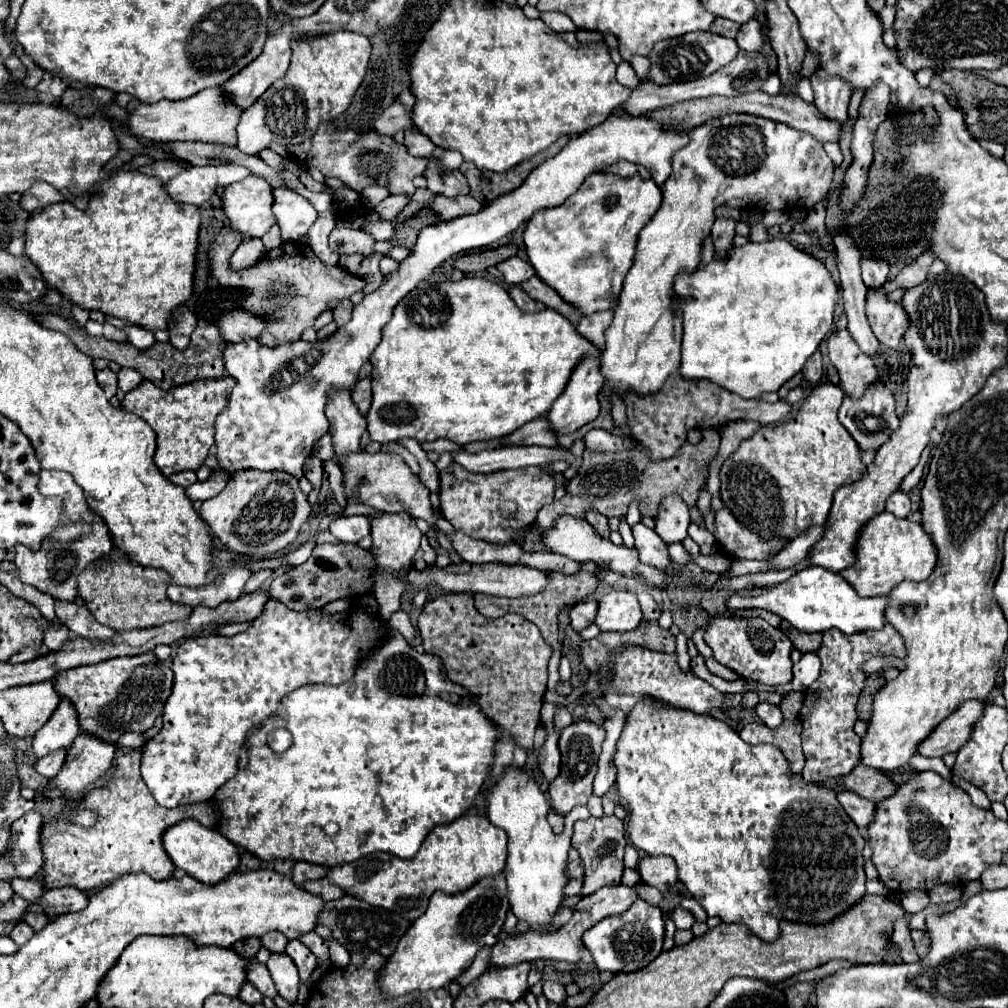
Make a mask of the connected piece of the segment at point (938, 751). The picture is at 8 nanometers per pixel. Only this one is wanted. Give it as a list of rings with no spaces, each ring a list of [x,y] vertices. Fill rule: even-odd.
[[[986,700],[964,702],[952,716],[948,716],[948,720],[944,720],[944,724],[932,732],[932,736],[918,746],[918,754],[944,756],[948,752],[958,752],[972,736],[972,728],[976,720],[980,720],[980,712],[984,712],[984,708]]]

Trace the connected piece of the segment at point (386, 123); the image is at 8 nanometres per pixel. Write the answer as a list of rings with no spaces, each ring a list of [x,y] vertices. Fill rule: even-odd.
[[[394,102],[390,108],[386,108],[374,122],[376,130],[386,136],[394,136],[398,130],[408,132],[414,128],[410,114],[406,112],[406,106],[400,102]]]

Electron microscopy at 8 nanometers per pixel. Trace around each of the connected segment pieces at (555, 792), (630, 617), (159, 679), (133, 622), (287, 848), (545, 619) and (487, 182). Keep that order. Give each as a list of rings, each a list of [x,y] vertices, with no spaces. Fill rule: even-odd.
[[[588,720],[572,722],[570,726],[566,726],[562,730],[560,742],[558,742],[560,754],[562,754],[562,766],[560,766],[560,774],[550,782],[550,790],[548,790],[554,812],[564,816],[574,806],[588,802],[588,798],[592,796],[592,782],[594,782],[594,776],[598,770],[598,756],[600,756],[604,738],[606,738],[604,728],[600,728]]]
[[[612,590],[598,602],[596,624],[600,630],[628,632],[634,630],[642,620],[642,610],[634,592]]]
[[[146,652],[140,656],[104,660],[104,664],[90,664],[88,668],[70,668],[68,672],[60,672],[52,684],[56,692],[76,708],[78,724],[84,734],[108,744],[118,744],[122,734],[142,734],[154,726],[172,690],[172,670],[168,662]]]
[[[98,560],[92,562],[80,576],[78,576],[78,594],[86,600],[88,610],[94,618],[110,626],[116,632],[136,630],[136,628],[154,628],[166,622],[184,620],[192,614],[192,608],[176,604],[168,600],[166,588],[170,584],[168,572],[160,568],[148,568],[134,562],[106,562]]]
[[[394,632],[390,636],[388,644],[384,644],[380,650],[372,652],[366,660],[362,660],[358,670],[362,670],[362,672],[358,672],[354,680],[344,682],[340,686],[310,684],[310,686],[298,688],[296,692],[292,692],[290,696],[286,696],[282,700],[276,714],[272,714],[256,732],[252,732],[248,736],[246,746],[240,750],[236,776],[232,776],[232,780],[228,780],[214,796],[214,802],[218,804],[218,810],[222,814],[222,822],[220,822],[218,830],[226,838],[230,838],[234,844],[244,846],[248,852],[252,852],[254,856],[258,856],[262,860],[292,858],[292,860],[320,864],[326,868],[340,866],[344,862],[354,862],[360,856],[366,856],[372,852],[388,852],[388,854],[396,854],[400,858],[412,858],[418,852],[426,834],[436,824],[454,822],[458,816],[462,816],[470,808],[474,808],[476,796],[480,794],[480,790],[490,774],[490,766],[494,762],[494,748],[500,738],[500,728],[496,726],[496,722],[488,720],[488,716],[484,716],[480,712],[480,708],[476,708],[476,700],[472,700],[472,696],[468,696],[468,690],[464,686],[452,684],[454,686],[452,692],[446,692],[446,684],[450,684],[450,680],[444,676],[442,660],[432,654],[418,654],[398,632]],[[274,728],[286,728],[294,736],[292,746],[282,754],[272,752],[266,744],[266,736]]]
[[[582,564],[582,570],[578,574],[562,574],[562,572],[548,572],[550,576],[550,584],[538,594],[538,596],[526,596],[526,598],[500,598],[500,596],[488,596],[488,594],[476,594],[474,596],[474,602],[476,602],[476,608],[480,614],[488,616],[488,618],[498,618],[498,616],[504,616],[506,612],[516,612],[524,618],[528,618],[530,622],[534,622],[546,644],[552,646],[552,658],[550,658],[550,664],[548,664],[548,688],[554,690],[556,684],[558,684],[558,662],[562,658],[562,646],[560,646],[560,636],[558,636],[558,614],[560,610],[568,604],[568,600],[572,598],[586,598],[590,594],[594,594],[596,586],[598,586],[598,580],[594,576],[594,564]]]
[[[532,158],[532,160],[518,164],[516,168],[510,168],[504,174],[496,174],[490,170],[478,170],[472,162],[462,162],[460,172],[468,178],[470,196],[480,200],[482,204],[488,204],[488,202],[516,190],[536,166],[538,166],[538,158]]]

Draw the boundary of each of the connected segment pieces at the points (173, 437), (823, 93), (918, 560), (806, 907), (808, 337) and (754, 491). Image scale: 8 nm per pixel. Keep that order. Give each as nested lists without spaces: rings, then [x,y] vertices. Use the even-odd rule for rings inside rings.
[[[226,375],[216,380],[198,379],[192,384],[176,386],[170,392],[164,392],[156,388],[150,380],[144,380],[138,388],[126,392],[122,408],[144,418],[156,432],[158,446],[154,462],[166,478],[182,470],[198,470],[204,464],[208,450],[214,444],[216,416],[228,406],[228,396],[234,386],[234,378]]]
[[[816,76],[810,78],[814,88],[814,106],[828,116],[828,120],[836,120],[838,124],[848,122],[848,100],[850,100],[850,88],[840,78],[820,80]]]
[[[890,512],[874,516],[860,534],[858,560],[852,568],[842,570],[846,582],[854,586],[860,596],[886,596],[902,580],[926,580],[938,562],[938,552],[932,536],[924,532],[922,524],[910,522],[908,518],[896,518]]]
[[[644,698],[632,712],[626,716],[624,730],[618,738],[616,752],[614,752],[614,766],[616,766],[616,790],[622,800],[622,804],[628,810],[628,836],[630,842],[644,850],[648,856],[670,856],[674,858],[678,866],[678,878],[686,884],[686,888],[692,892],[694,900],[702,904],[702,908],[708,912],[708,916],[718,916],[722,922],[738,922],[744,924],[762,938],[764,942],[772,942],[778,938],[780,920],[794,920],[804,924],[824,924],[832,918],[840,916],[844,910],[848,910],[852,904],[856,904],[864,894],[864,838],[860,836],[856,824],[848,818],[840,802],[836,800],[834,792],[828,792],[816,784],[804,784],[804,778],[800,774],[792,774],[788,768],[788,762],[784,760],[782,752],[776,750],[776,746],[770,744],[758,744],[750,746],[746,744],[736,730],[732,730],[726,722],[712,718],[708,714],[698,712],[680,712],[678,708],[668,708],[668,704],[660,704],[660,700]]]
[[[784,238],[760,244],[748,242],[742,248],[734,246],[726,260],[714,258],[706,268],[692,274],[678,274],[674,292],[682,296],[682,304],[678,306],[684,318],[682,376],[692,380],[706,378],[742,398],[758,398],[762,392],[776,392],[794,378],[832,330],[838,304],[838,284],[832,280],[828,268]]]
[[[820,382],[812,394],[804,400],[798,414],[782,424],[776,426],[760,426],[750,438],[742,440],[738,450],[732,452],[720,470],[720,498],[724,506],[734,514],[734,518],[748,530],[756,532],[762,538],[796,538],[800,532],[796,526],[798,502],[802,502],[810,512],[810,524],[822,526],[828,518],[832,506],[832,494],[838,486],[846,484],[848,480],[860,480],[866,472],[866,466],[860,460],[860,448],[854,444],[848,430],[838,422],[838,408],[844,400],[844,392],[830,384]]]

